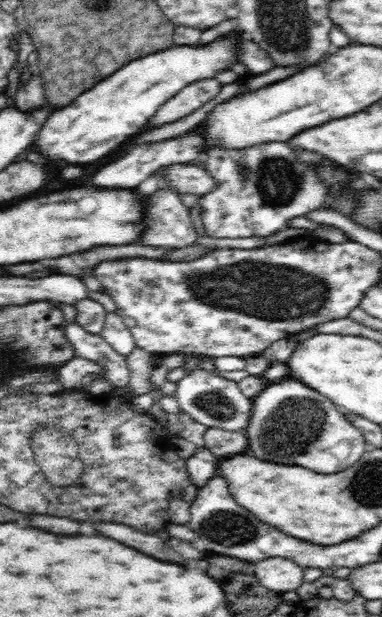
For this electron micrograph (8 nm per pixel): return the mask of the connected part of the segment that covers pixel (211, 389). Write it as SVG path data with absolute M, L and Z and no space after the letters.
M190 370L175 384L173 396L179 407L194 422L207 428L220 428L232 432L244 432L251 415L252 400L246 398L238 383L223 377L215 370Z

